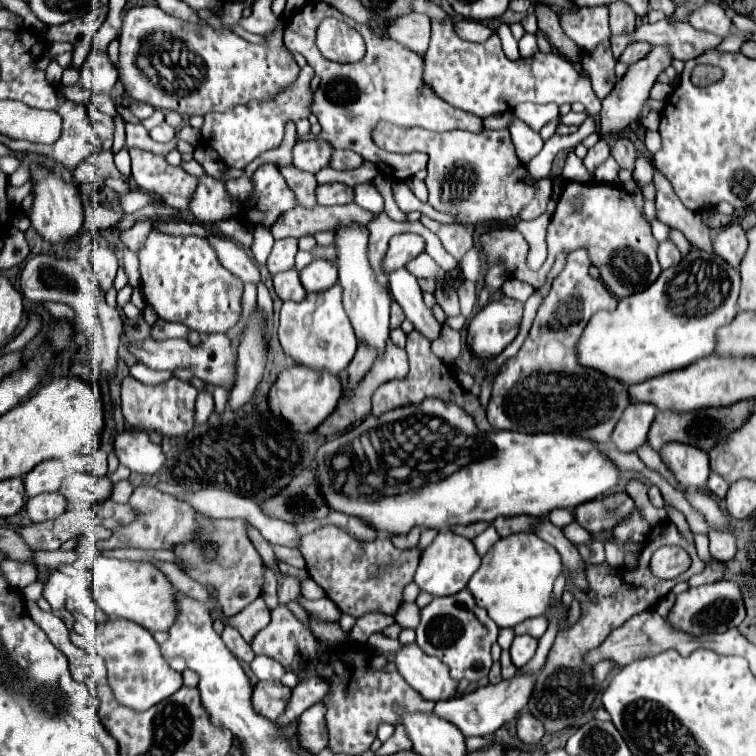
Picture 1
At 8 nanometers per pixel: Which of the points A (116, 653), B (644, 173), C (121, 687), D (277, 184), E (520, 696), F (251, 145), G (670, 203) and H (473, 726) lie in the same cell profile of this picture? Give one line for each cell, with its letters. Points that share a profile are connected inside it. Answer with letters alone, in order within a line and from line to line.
A C
B
D
E H
F
G

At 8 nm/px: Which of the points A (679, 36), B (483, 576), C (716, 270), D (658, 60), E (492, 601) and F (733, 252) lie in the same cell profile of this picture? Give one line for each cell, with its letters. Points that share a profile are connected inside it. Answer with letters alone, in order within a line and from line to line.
A
B E
C
D
F

